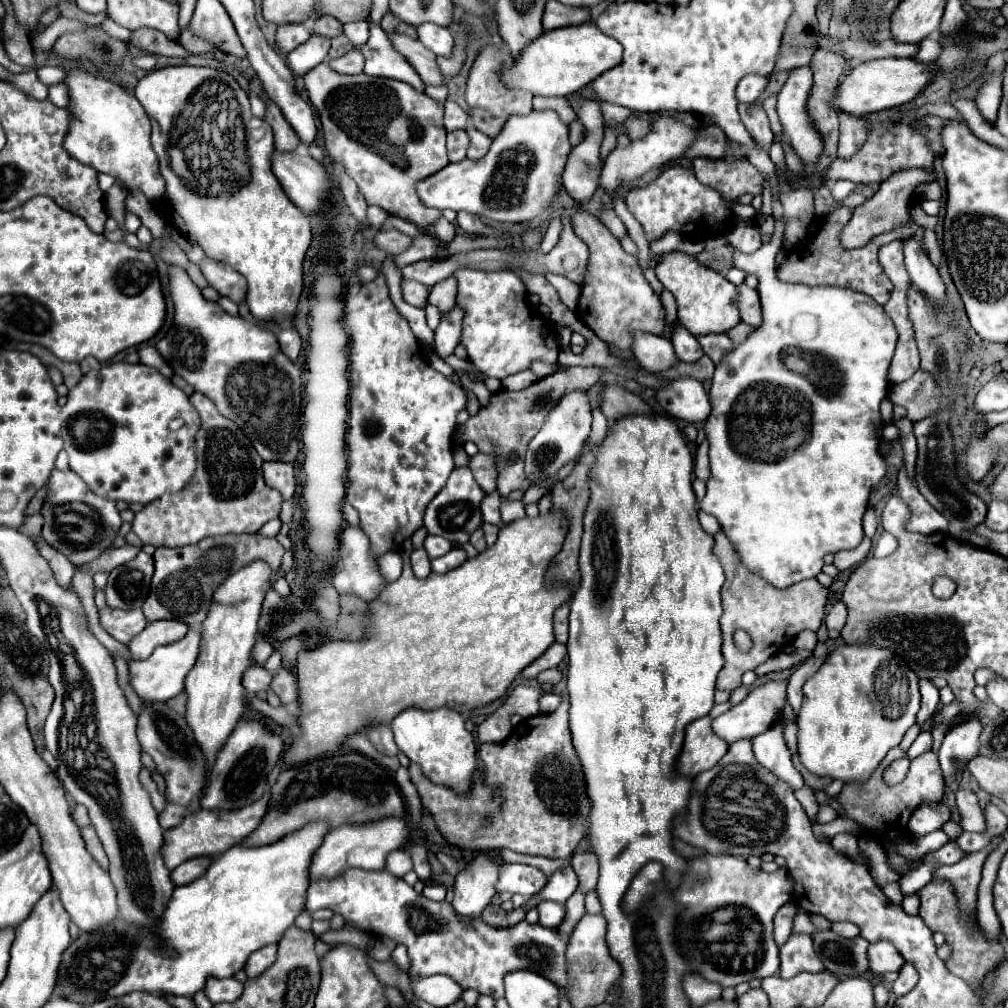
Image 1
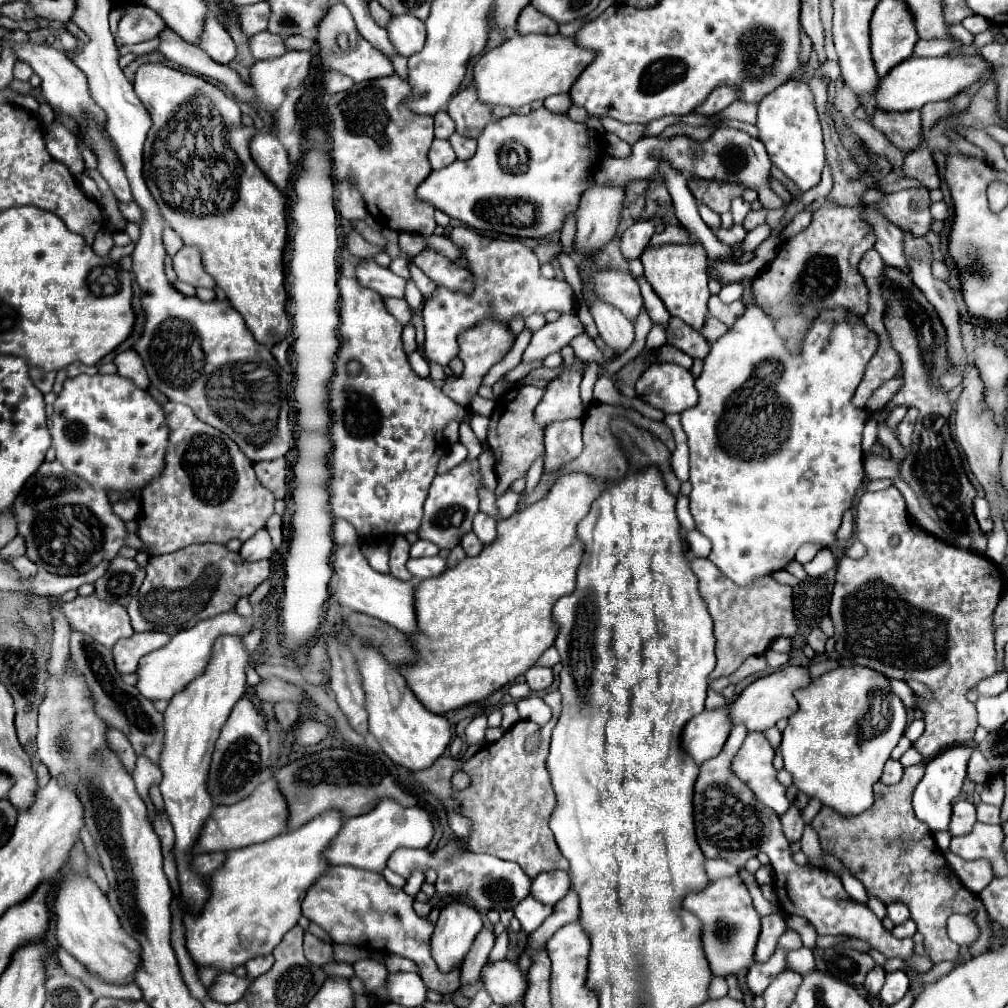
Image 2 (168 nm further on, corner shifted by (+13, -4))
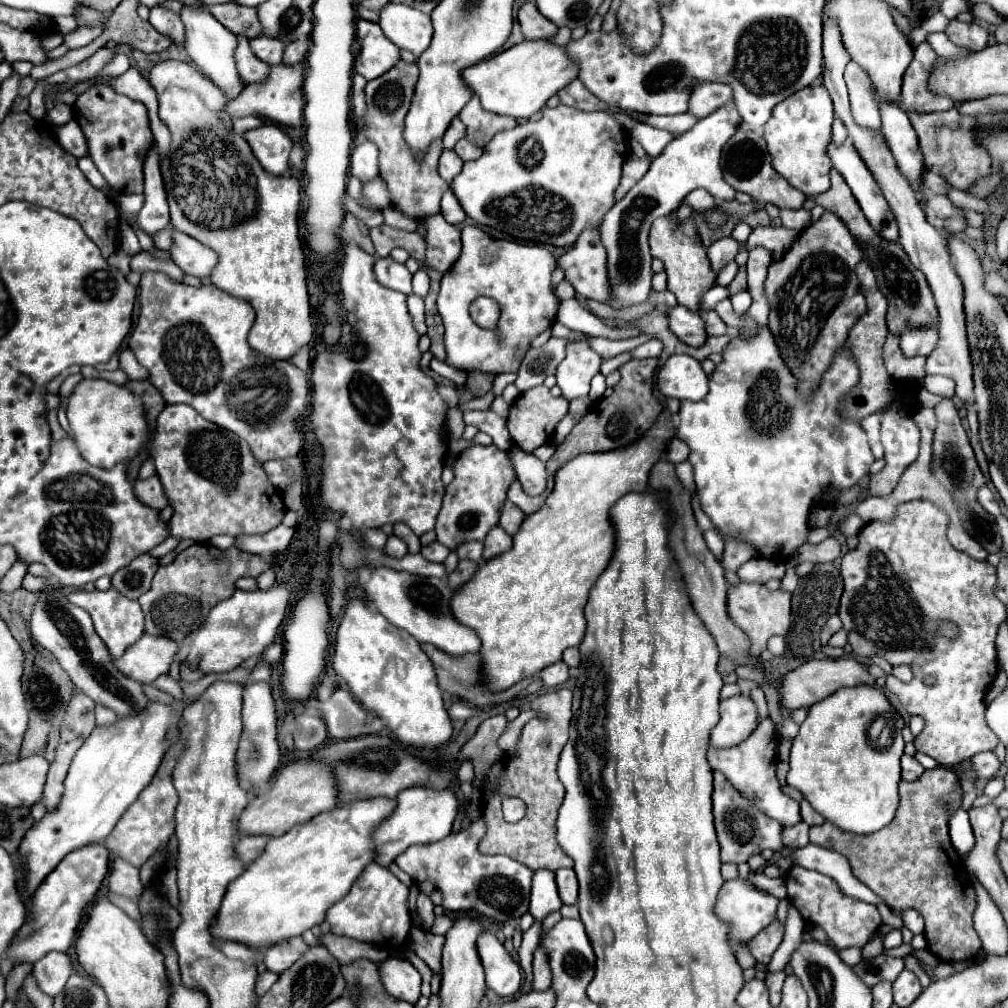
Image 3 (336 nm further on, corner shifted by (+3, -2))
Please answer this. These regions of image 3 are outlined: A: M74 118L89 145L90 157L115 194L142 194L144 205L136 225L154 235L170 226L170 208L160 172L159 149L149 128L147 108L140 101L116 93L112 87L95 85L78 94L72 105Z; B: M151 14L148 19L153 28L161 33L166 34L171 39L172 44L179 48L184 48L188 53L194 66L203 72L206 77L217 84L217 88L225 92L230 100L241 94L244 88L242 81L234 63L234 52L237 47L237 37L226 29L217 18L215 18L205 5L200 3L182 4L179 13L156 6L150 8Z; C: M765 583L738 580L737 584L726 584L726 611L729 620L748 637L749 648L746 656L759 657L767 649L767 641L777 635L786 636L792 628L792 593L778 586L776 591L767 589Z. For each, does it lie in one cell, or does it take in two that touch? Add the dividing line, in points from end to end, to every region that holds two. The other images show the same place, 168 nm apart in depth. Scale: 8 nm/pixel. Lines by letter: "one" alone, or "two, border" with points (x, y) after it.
A: two, border (153, 142), (143, 158), (142, 193)
B: two, border (178, 13), (184, 30), (184, 48)
C: one

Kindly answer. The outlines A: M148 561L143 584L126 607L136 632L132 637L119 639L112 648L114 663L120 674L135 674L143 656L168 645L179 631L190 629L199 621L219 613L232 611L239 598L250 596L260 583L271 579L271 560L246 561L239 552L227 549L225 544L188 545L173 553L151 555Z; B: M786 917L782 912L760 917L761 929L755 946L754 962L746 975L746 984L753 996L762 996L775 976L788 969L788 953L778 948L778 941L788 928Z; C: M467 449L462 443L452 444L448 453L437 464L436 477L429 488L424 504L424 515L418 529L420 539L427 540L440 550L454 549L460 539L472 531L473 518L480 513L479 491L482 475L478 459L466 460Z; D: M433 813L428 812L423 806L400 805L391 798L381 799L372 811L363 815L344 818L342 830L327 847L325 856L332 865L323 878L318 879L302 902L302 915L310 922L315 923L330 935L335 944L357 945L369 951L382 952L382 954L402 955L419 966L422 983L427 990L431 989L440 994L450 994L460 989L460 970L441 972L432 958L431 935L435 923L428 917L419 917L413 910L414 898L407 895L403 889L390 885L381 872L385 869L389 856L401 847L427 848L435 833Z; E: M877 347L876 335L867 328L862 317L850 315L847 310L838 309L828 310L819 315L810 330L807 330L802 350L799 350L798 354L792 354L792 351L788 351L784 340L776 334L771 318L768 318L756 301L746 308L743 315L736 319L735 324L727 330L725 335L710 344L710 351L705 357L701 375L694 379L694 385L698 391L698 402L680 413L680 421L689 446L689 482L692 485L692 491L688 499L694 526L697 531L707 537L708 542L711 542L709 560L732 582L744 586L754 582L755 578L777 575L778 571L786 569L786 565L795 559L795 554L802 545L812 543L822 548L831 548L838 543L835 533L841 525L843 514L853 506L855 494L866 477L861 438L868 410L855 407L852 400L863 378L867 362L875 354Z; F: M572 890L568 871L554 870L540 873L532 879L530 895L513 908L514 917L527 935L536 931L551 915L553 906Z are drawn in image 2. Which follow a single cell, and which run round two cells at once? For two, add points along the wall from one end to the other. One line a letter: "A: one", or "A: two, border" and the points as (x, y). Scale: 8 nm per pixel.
A: two, border (135, 632), (161, 630), (171, 636)
B: two, border (778, 948), (767, 960), (754, 962)
C: two, border (465, 460), (458, 462), (445, 472), (436, 474)
D: two, border (332, 866), (345, 864), (380, 873)
E: one
F: two, border (530, 895), (541, 901), (552, 906)

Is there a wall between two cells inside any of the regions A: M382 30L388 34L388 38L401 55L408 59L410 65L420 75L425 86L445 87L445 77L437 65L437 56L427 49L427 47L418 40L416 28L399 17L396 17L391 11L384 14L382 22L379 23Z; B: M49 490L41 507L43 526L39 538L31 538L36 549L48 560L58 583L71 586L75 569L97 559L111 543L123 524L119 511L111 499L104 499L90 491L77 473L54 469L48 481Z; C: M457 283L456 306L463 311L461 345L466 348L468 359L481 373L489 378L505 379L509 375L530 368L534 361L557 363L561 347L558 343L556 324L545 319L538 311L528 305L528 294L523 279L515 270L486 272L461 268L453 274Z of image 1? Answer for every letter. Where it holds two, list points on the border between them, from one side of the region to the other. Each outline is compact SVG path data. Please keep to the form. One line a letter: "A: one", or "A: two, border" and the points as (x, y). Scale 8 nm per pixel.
A: two, border (388, 34), (396, 31), (417, 40)
B: two, border (40, 537), (59, 552), (77, 567)
C: one

